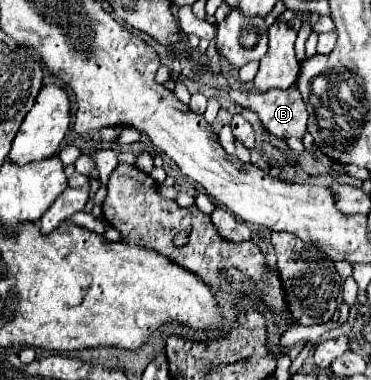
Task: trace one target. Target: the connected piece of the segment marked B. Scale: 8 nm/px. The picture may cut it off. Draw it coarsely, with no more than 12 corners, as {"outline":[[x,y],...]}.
{"outline":[[296,87],[230,91],[276,139],[304,137],[308,113]]}

